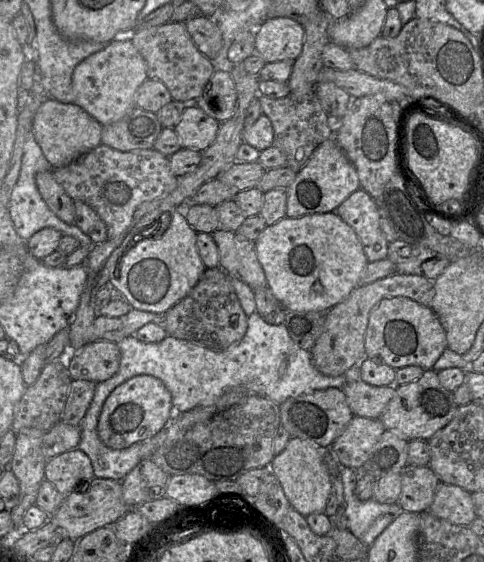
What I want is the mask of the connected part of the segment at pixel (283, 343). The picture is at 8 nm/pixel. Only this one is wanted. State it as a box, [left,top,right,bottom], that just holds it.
[78,311,346,481]

